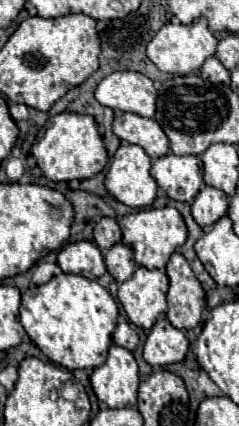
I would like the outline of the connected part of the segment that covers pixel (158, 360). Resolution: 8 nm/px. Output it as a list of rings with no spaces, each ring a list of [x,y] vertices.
[[[161,317],[149,331],[143,347],[143,359],[151,367],[167,367],[185,359],[189,341],[183,331],[175,329],[167,317]]]

